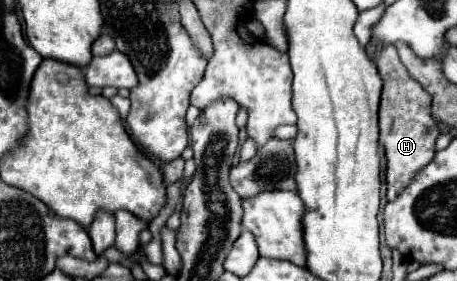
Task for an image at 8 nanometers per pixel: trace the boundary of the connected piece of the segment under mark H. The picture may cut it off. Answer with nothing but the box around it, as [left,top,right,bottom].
[375,45,439,201]

